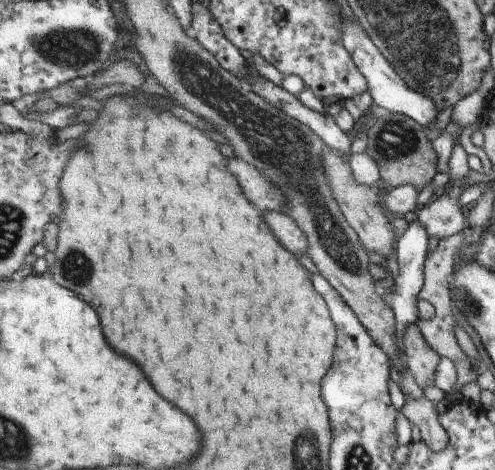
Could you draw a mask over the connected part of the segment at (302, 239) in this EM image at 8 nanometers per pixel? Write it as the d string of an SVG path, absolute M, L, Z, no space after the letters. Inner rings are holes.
M270 212L266 214L270 226L276 230L278 238L284 242L284 246L288 246L288 250L292 250L296 256L304 256L308 242L306 242L306 234L298 228L296 220L291 215L284 212Z

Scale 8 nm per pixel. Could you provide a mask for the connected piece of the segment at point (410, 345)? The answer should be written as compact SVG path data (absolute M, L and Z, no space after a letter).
M410 324L404 332L405 364L416 384L424 389L435 384L436 366L440 356L426 342L416 324Z

